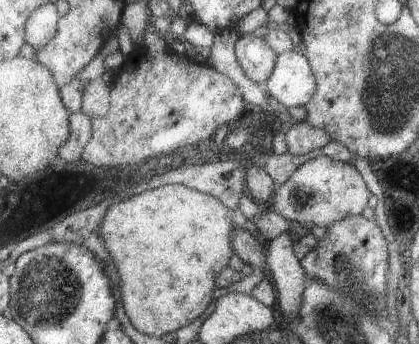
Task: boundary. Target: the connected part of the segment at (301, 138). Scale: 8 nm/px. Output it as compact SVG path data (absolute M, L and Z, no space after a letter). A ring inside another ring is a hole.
M303 121L296 123L284 136L287 150L295 156L304 156L314 150L323 148L331 142L326 130L311 126Z

